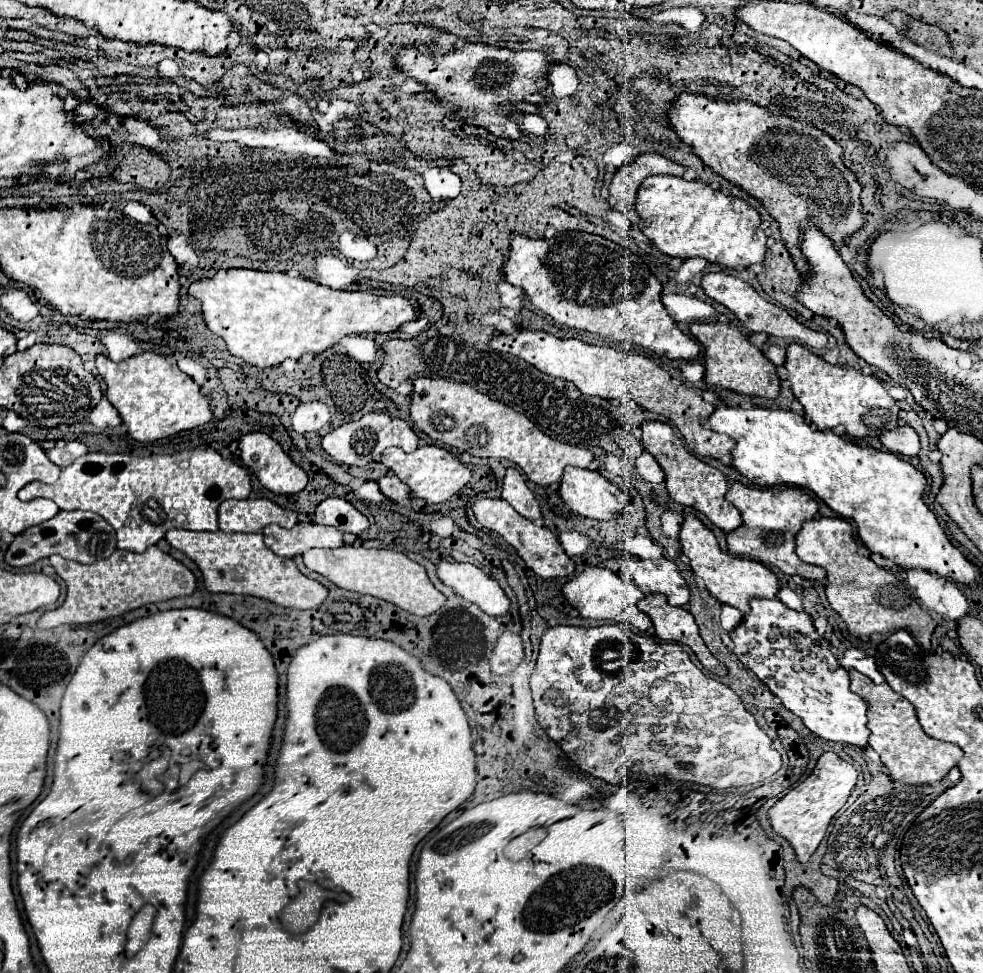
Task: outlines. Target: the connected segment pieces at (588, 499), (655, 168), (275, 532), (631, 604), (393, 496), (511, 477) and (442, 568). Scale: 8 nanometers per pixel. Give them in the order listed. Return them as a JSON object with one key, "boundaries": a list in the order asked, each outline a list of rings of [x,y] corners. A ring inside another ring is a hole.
{"boundaries":[[[[567,466],[563,470],[559,494],[571,512],[595,520],[613,520],[627,504],[623,490],[599,472],[581,470],[575,466]]],[[[639,154],[635,160],[629,164],[621,166],[609,186],[611,196],[615,198],[615,206],[629,222],[640,222],[639,215],[635,210],[635,200],[641,182],[647,176],[653,174],[673,174],[673,176],[683,176],[685,168],[681,164],[675,164],[667,160],[661,154]]],[[[315,522],[295,524],[285,530],[277,524],[269,524],[263,530],[265,544],[283,558],[295,558],[307,552],[309,548],[339,548],[343,546],[341,532],[331,526],[319,526]]],[[[587,566],[577,578],[573,578],[571,582],[567,582],[563,586],[563,594],[571,602],[571,606],[579,610],[579,614],[583,618],[613,620],[613,622],[621,622],[621,624],[631,624],[631,626],[635,626],[637,630],[643,630],[643,632],[651,628],[651,618],[647,618],[637,608],[637,602],[645,594],[639,590],[639,586],[635,582],[627,582],[625,578],[621,578],[613,570],[599,568],[599,566]]],[[[385,474],[383,478],[377,480],[377,484],[379,484],[381,492],[383,492],[389,500],[393,500],[393,502],[397,502],[397,504],[401,504],[401,506],[407,506],[407,504],[409,504],[409,488],[407,488],[407,484],[403,484],[395,474]]],[[[507,468],[501,498],[507,500],[507,502],[509,502],[521,516],[525,516],[527,520],[537,520],[537,518],[541,518],[539,504],[537,504],[533,492],[531,492],[529,486],[525,484],[525,480],[523,480],[523,476],[519,474],[517,468]]],[[[441,562],[437,566],[437,576],[445,586],[453,588],[455,594],[477,604],[489,616],[501,616],[509,610],[511,602],[501,586],[475,564]]]]}

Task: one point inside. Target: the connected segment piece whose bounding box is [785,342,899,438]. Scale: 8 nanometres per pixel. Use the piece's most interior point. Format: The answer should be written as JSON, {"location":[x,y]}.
{"location":[831,395]}

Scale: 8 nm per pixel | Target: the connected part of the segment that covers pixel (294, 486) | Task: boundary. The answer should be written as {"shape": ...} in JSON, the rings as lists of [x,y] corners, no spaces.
{"shape":[[[251,432],[251,434],[245,434],[241,440],[239,440],[239,450],[241,450],[241,460],[247,468],[253,470],[253,474],[259,478],[259,482],[275,492],[275,494],[297,494],[301,492],[305,486],[307,486],[307,474],[303,468],[299,468],[285,452],[283,448],[267,434],[263,432]]]}

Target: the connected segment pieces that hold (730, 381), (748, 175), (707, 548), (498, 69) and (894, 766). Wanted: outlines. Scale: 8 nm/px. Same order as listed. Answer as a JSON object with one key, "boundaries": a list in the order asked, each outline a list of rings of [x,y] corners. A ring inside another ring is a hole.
{"boundaries":[[[[695,322],[689,326],[691,334],[705,346],[705,382],[711,386],[721,386],[739,394],[777,398],[779,376],[777,368],[755,348],[749,338],[731,324],[721,322]]],[[[683,92],[679,98],[673,100],[671,108],[667,110],[669,128],[677,132],[677,136],[691,146],[693,154],[703,160],[715,174],[723,176],[731,184],[739,186],[749,196],[757,198],[767,212],[777,220],[781,238],[793,258],[801,258],[801,234],[803,226],[811,218],[821,220],[821,230],[825,236],[831,238],[833,244],[843,244],[855,230],[859,230],[865,220],[861,212],[861,184],[855,180],[855,174],[843,164],[841,160],[841,146],[811,124],[803,124],[795,118],[767,112],[763,106],[757,106],[747,100],[727,102],[721,98],[709,98],[705,94],[687,94]]],[[[685,514],[679,532],[679,542],[681,542],[681,552],[689,558],[695,576],[699,576],[705,582],[707,590],[723,604],[729,604],[741,612],[749,612],[751,598],[775,598],[777,590],[781,588],[777,576],[765,564],[755,562],[751,558],[741,558],[721,552],[713,532],[693,514]]],[[[465,42],[463,48],[449,52],[447,56],[437,56],[417,48],[393,48],[393,52],[399,62],[399,70],[405,76],[419,80],[431,94],[437,96],[439,102],[455,106],[457,116],[465,122],[483,126],[499,138],[527,140],[519,130],[513,112],[517,112],[515,108],[537,92],[537,80],[547,78],[543,68],[547,68],[551,62],[543,52],[513,52],[497,46],[469,42]]],[[[849,670],[851,690],[857,692],[867,704],[867,728],[869,728],[869,746],[877,750],[881,762],[887,766],[891,780],[905,785],[932,784],[947,776],[947,772],[963,756],[961,748],[949,742],[939,742],[927,736],[917,720],[917,712],[909,700],[891,690],[885,682],[873,684],[867,676],[857,670]]]]}

